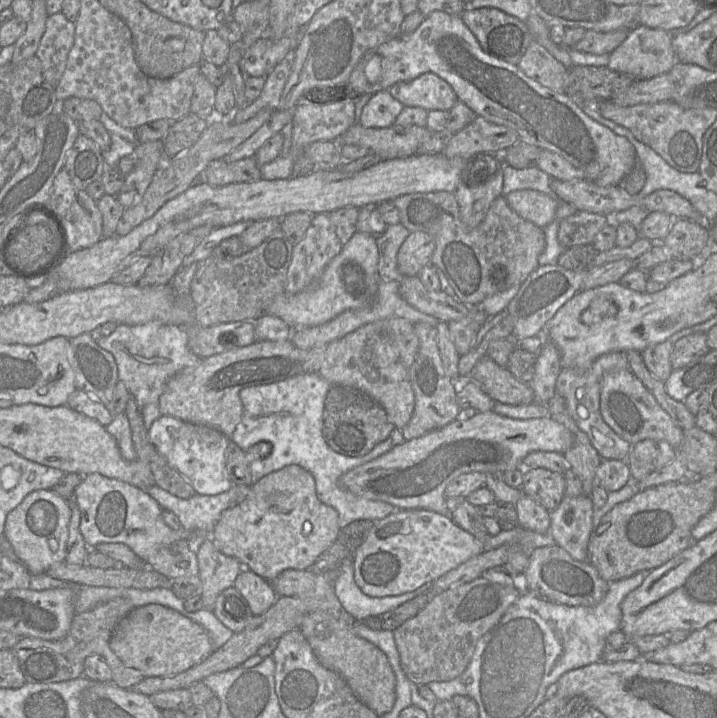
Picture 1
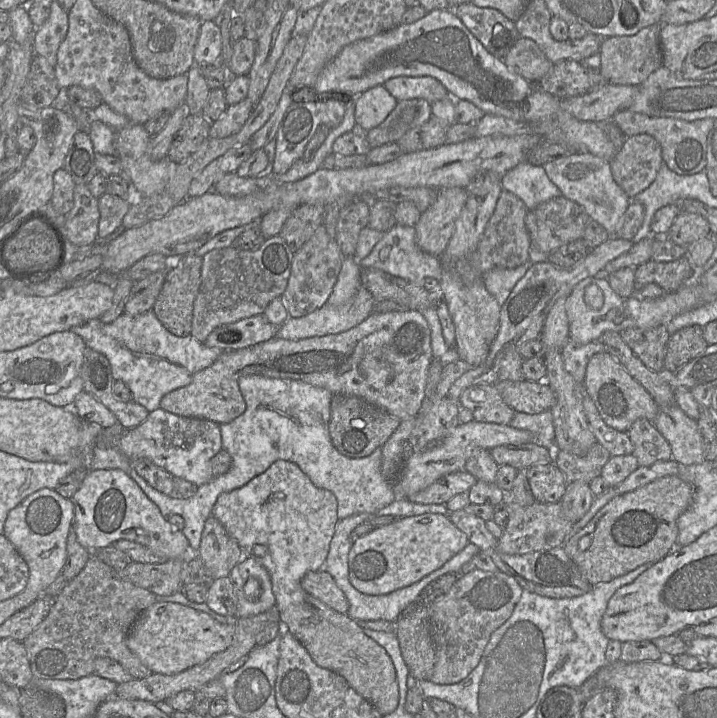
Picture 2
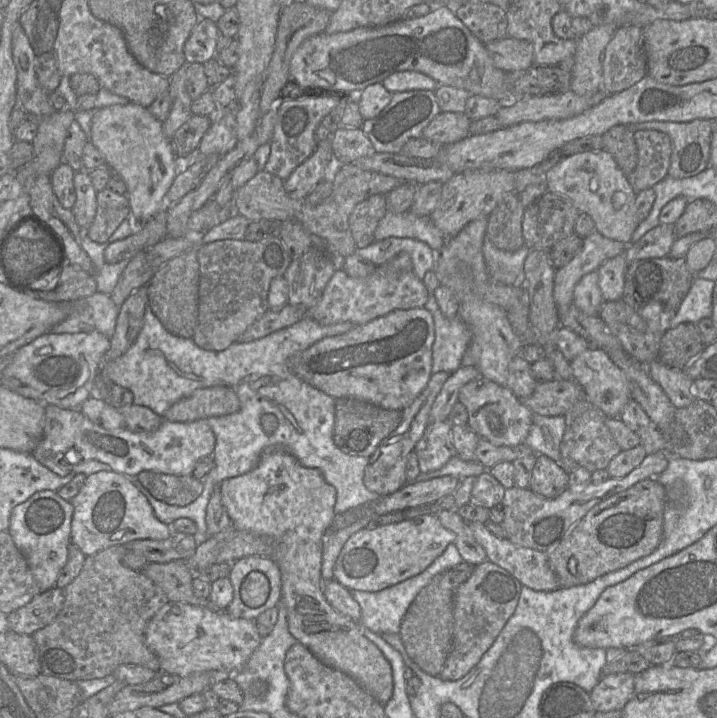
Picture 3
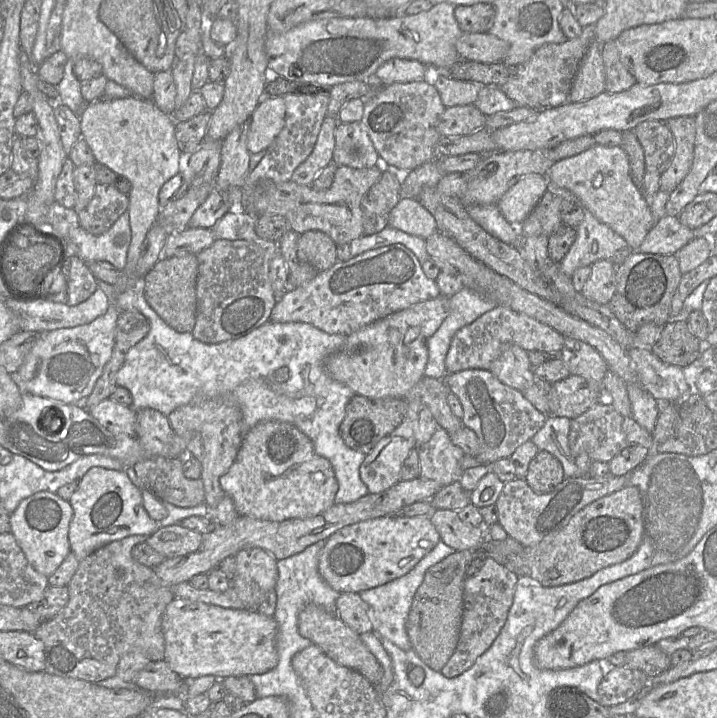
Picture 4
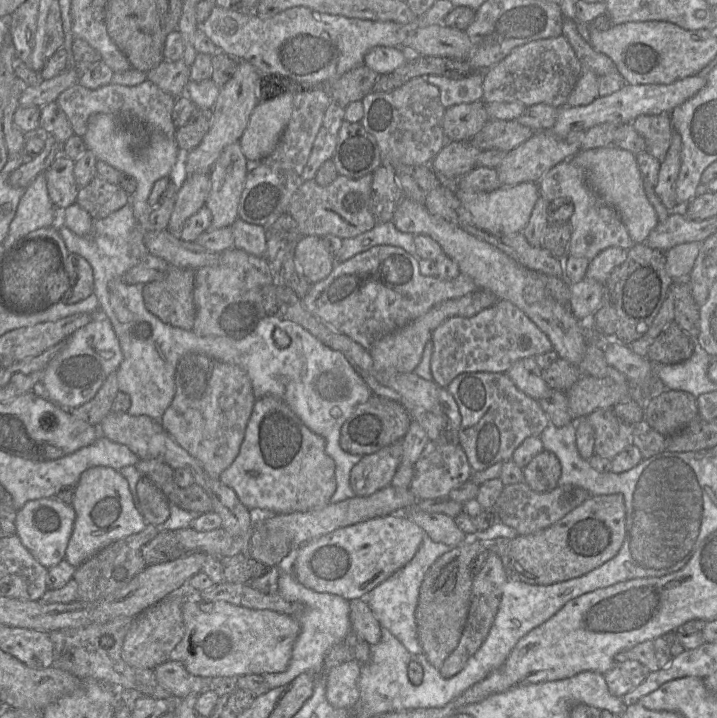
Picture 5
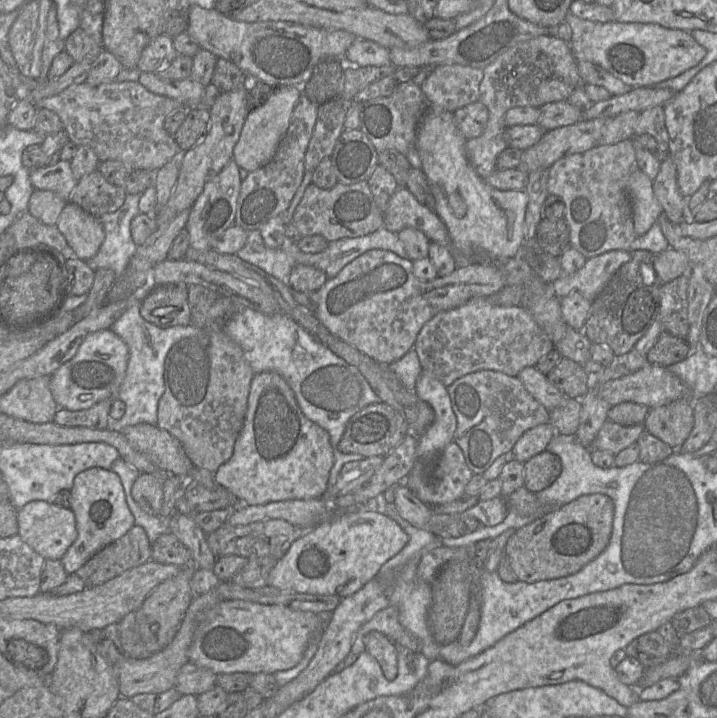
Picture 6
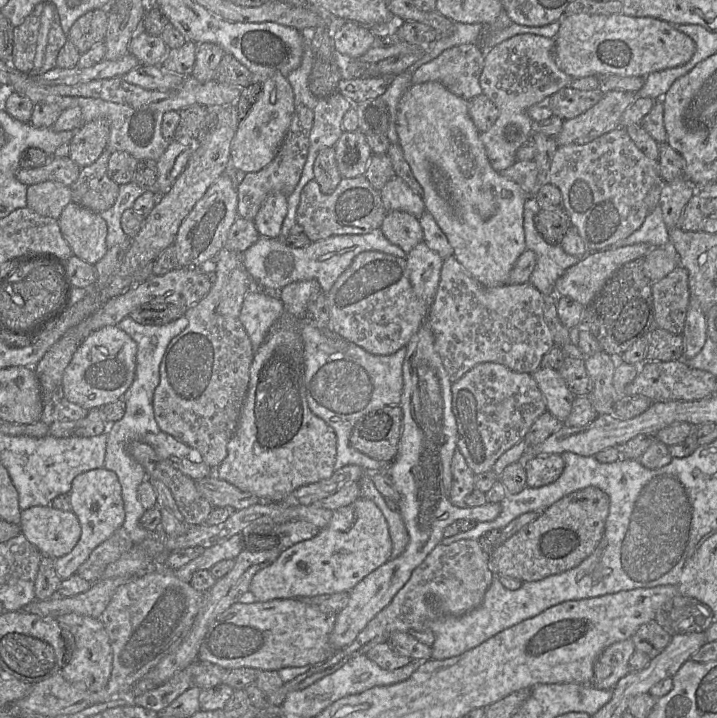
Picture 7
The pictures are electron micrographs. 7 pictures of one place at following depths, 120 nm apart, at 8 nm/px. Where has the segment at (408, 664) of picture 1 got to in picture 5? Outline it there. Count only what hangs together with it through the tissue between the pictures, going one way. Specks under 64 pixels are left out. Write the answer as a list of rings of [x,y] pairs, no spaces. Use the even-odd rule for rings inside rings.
[[[490,553],[481,571],[474,576],[466,625],[458,646],[447,657],[439,669],[442,677],[451,678],[459,673],[465,667],[469,658],[472,657],[481,647],[493,625],[502,599],[503,587],[508,579],[509,577],[501,558],[496,553]]]

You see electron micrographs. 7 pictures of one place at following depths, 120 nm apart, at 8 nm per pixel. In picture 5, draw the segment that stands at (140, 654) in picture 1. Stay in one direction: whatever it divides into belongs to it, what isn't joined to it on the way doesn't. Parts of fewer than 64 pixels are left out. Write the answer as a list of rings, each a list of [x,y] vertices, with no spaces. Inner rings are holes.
[[[188,594],[182,613],[185,632],[172,658],[180,661],[191,674],[207,679],[284,672],[301,632],[298,616],[270,609],[251,609],[221,600],[203,601]]]

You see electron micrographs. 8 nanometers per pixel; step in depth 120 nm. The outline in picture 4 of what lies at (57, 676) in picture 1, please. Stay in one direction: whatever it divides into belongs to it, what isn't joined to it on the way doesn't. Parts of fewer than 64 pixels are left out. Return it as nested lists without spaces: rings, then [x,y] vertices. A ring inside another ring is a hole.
[[[133,535],[113,541],[80,561],[77,571],[67,585],[67,605],[55,617],[42,622],[33,632],[44,644],[44,671],[57,676],[98,683],[116,675],[121,657],[128,652],[139,652],[150,662],[165,659],[162,617],[175,595],[171,587],[161,582],[153,568],[140,564],[132,557],[132,549],[144,543],[148,537]]]

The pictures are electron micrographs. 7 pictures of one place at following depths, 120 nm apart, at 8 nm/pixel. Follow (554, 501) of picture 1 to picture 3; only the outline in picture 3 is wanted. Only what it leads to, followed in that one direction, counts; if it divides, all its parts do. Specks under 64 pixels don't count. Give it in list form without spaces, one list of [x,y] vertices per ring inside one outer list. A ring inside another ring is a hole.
[[[537,455],[529,489],[540,497],[552,499],[568,488],[569,474],[554,460]]]

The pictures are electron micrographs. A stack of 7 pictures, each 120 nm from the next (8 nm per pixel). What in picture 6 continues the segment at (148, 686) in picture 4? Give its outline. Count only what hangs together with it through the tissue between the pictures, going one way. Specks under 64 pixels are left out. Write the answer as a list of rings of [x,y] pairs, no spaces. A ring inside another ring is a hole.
[[[188,661],[177,674],[175,688],[181,695],[199,696],[216,686],[217,677],[211,670]]]

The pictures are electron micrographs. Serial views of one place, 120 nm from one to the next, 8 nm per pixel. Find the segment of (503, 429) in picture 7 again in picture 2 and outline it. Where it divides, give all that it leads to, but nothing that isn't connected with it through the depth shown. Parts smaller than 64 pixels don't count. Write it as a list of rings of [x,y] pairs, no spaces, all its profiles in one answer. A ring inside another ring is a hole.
[[[477,384],[465,389],[458,403],[461,407],[470,410],[473,420],[477,422],[510,425],[515,411],[502,399],[493,384]]]

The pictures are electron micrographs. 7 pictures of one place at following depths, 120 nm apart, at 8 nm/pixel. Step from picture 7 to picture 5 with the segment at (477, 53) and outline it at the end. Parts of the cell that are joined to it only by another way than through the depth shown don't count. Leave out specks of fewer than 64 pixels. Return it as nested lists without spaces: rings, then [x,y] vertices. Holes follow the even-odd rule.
[[[476,72],[462,79],[451,79],[438,75],[431,75],[424,78],[427,78],[427,81],[430,84],[436,86],[440,90],[441,103],[447,109],[454,105],[472,103],[482,100],[484,80],[483,73],[484,72]]]

